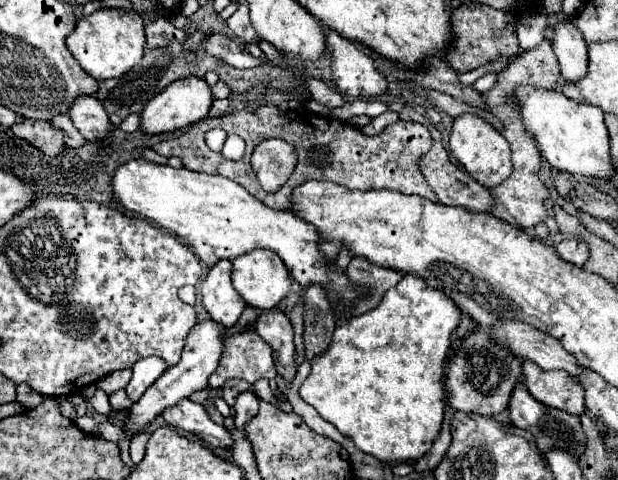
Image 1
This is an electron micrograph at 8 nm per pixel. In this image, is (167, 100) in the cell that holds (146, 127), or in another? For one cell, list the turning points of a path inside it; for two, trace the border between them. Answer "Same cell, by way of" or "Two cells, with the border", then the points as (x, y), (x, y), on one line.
Same cell, by way of (151, 111)

